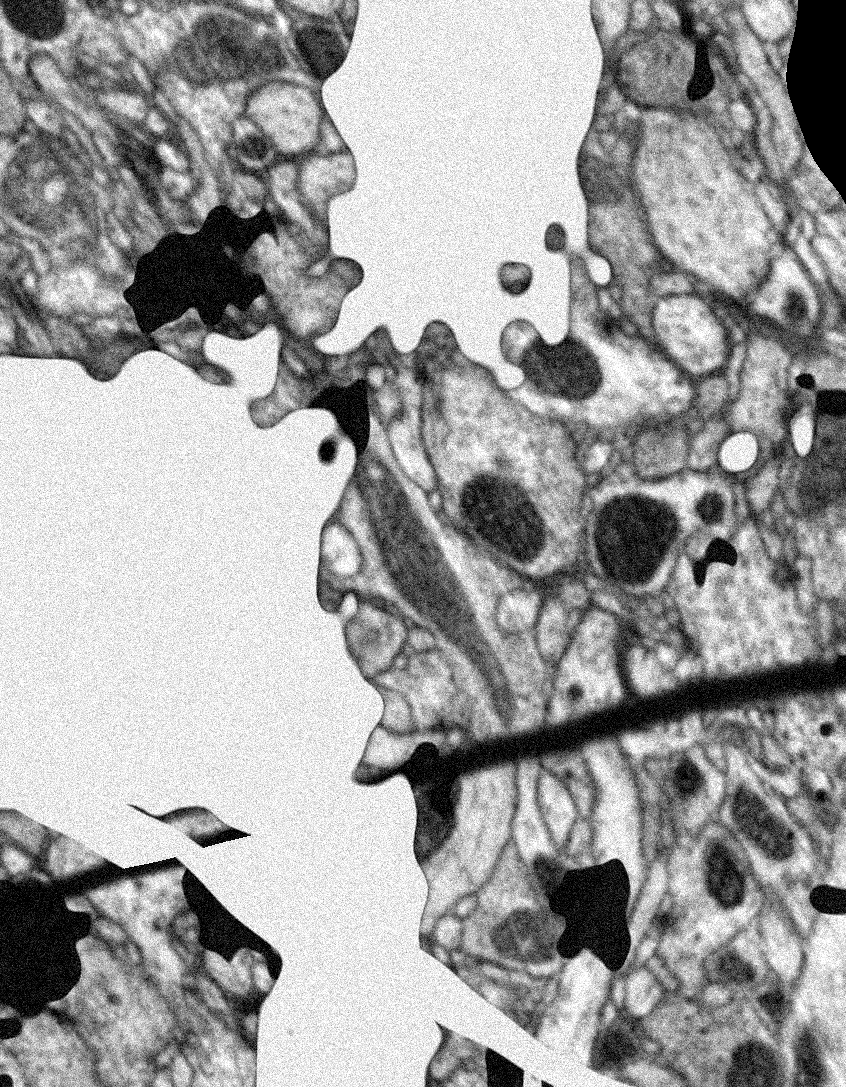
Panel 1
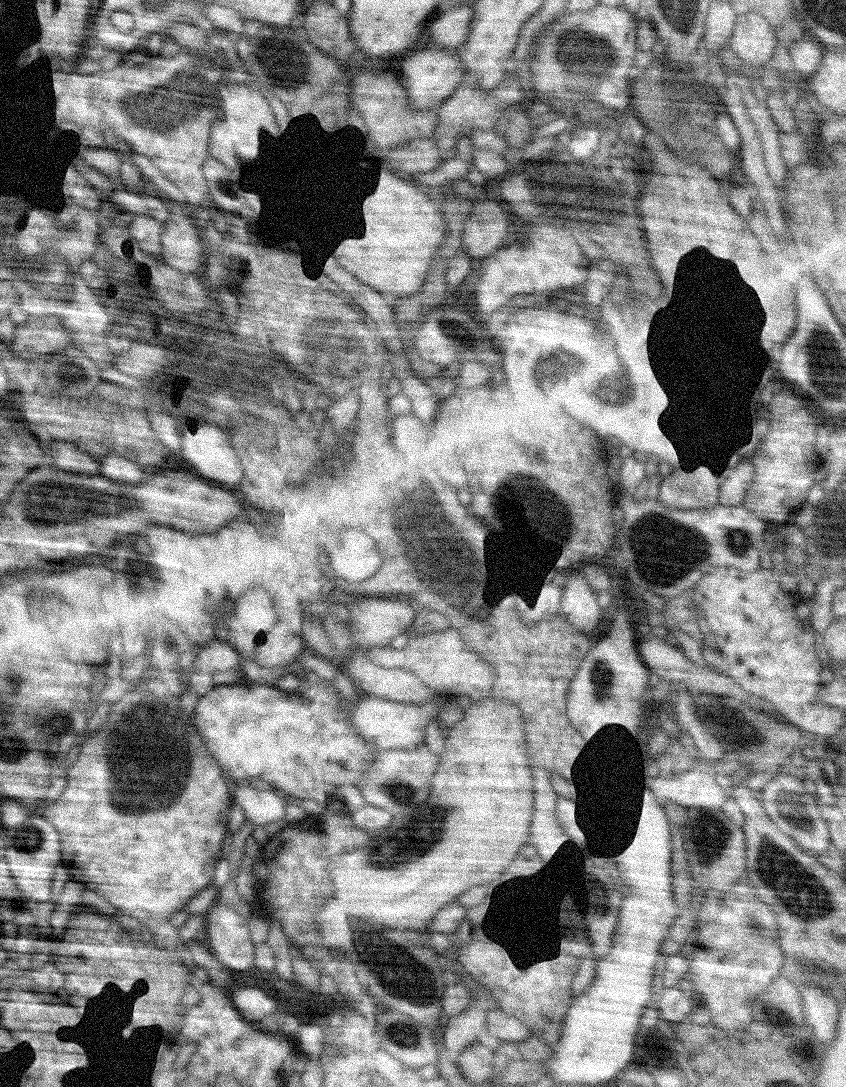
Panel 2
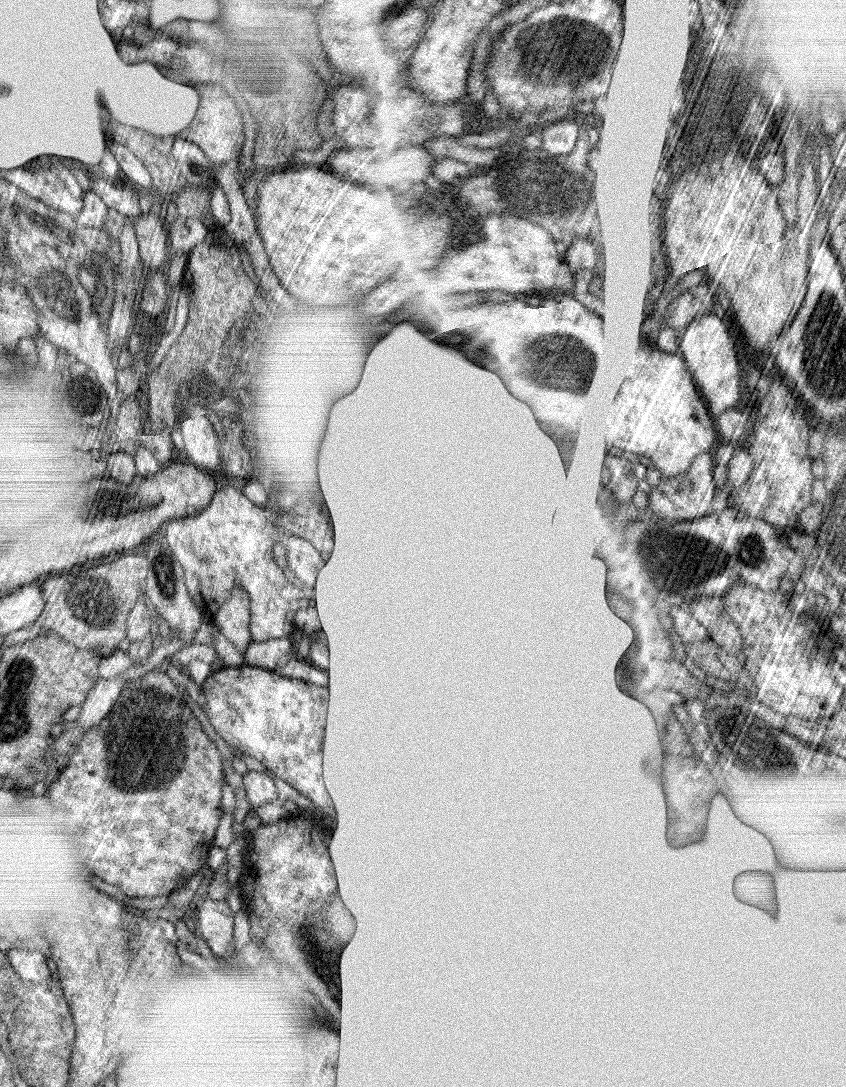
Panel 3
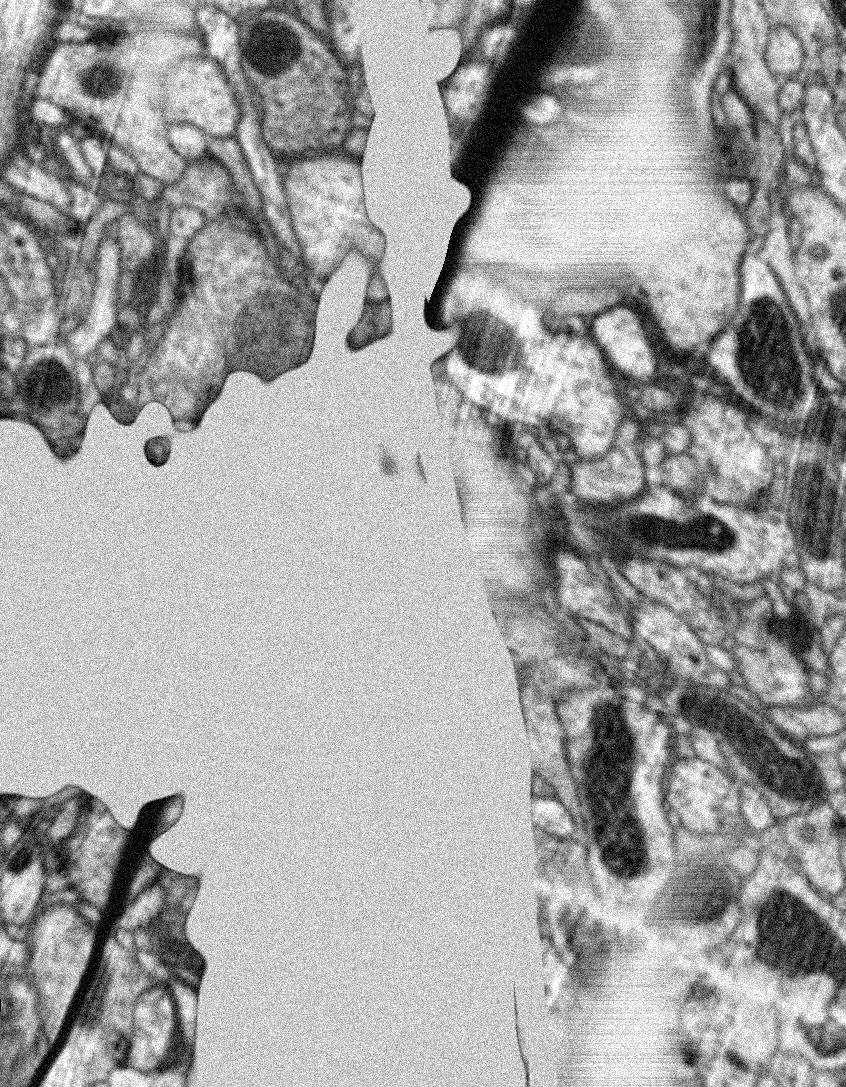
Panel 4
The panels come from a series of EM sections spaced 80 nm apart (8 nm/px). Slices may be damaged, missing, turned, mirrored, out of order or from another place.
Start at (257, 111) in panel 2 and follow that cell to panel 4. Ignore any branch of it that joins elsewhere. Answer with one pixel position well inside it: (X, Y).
(197, 92)

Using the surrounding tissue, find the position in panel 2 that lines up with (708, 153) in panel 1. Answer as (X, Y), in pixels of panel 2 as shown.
(704, 181)

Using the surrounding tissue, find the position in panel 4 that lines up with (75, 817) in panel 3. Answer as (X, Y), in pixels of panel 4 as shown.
(86, 849)

